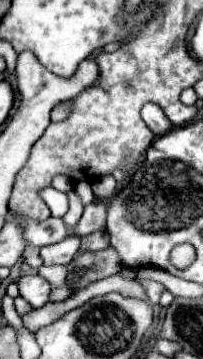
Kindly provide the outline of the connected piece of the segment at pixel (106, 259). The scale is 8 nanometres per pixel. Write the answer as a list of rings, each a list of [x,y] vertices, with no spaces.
[[[110,246],[100,252],[84,252],[76,262],[70,264],[68,282],[74,288],[84,288],[94,280],[114,276],[120,268],[122,268],[120,256]]]

